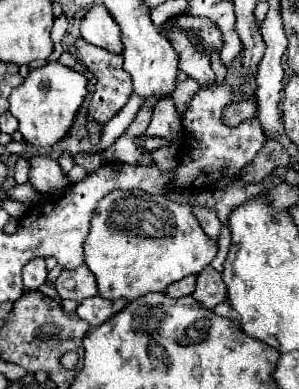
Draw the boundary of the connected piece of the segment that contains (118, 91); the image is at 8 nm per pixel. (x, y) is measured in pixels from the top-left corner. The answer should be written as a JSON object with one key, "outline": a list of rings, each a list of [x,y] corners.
{"outline":[[[82,37],[76,39],[76,57],[96,75],[98,79],[98,85],[96,85],[96,91],[92,95],[92,101],[90,101],[90,107],[88,107],[88,115],[98,121],[100,125],[106,125],[122,107],[124,103],[128,101],[128,97],[132,95],[132,79],[130,75],[122,69],[122,59],[120,59],[120,53],[112,53],[108,49],[100,49],[88,41],[84,41]]]}

